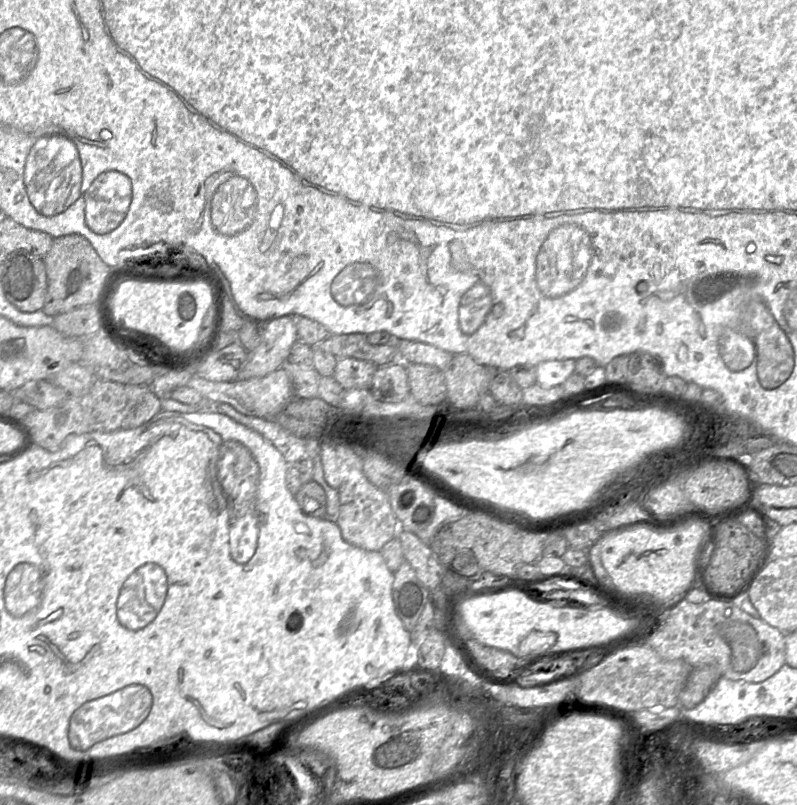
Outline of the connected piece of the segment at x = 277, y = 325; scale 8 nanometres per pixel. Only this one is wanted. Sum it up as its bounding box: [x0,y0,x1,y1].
[238,316,298,380]

